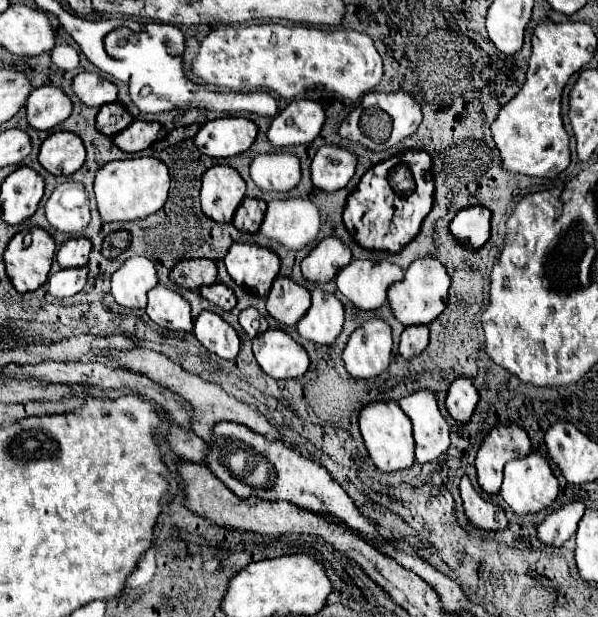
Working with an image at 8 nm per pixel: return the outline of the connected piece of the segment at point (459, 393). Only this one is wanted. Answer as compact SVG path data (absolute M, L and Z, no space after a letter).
M457 377L447 393L447 411L459 423L467 423L479 401L479 391L473 385L473 377Z

